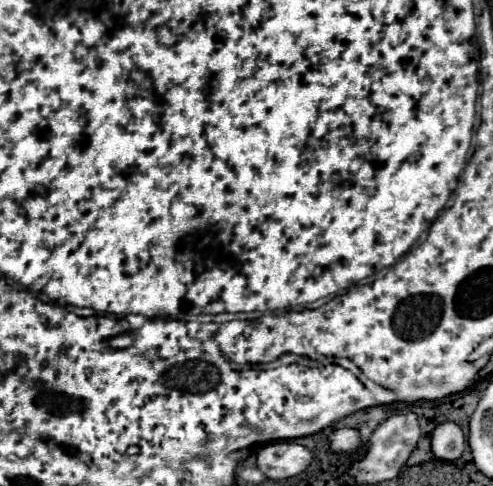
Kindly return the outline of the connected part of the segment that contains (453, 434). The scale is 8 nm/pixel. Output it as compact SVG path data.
M444 422L432 434L432 452L442 460L456 460L464 450L464 434L458 424Z

